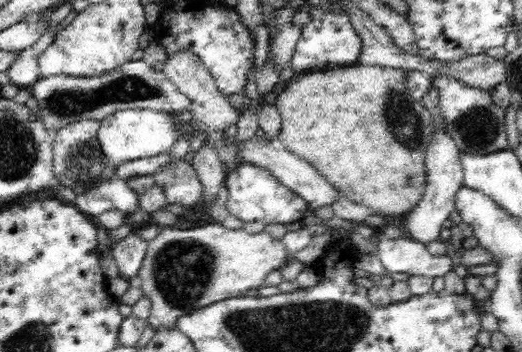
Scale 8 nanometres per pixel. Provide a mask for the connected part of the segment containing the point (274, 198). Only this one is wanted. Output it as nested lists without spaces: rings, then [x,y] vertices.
[[[240,165],[237,169],[227,171],[224,185],[229,191],[227,211],[243,223],[258,221],[265,226],[286,225],[296,221],[303,222],[309,213],[308,204],[301,196],[284,187],[269,171],[257,165]]]

